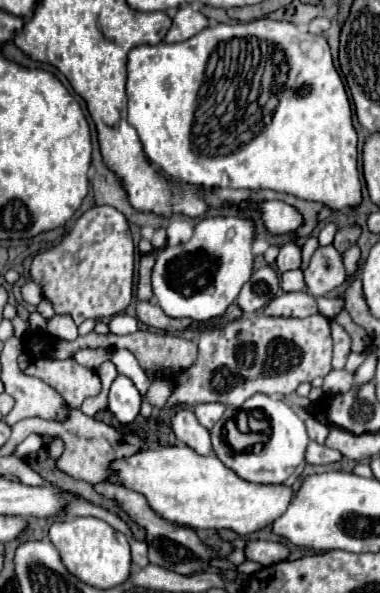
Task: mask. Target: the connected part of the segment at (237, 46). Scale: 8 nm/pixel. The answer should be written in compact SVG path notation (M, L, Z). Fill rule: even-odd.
M269 18L239 22L239 24L217 24L217 26L205 28L197 36L193 36L185 42L179 42L179 44L161 42L157 46L133 48L129 52L127 74L129 74L127 76L127 98L129 98L129 118L127 120L137 130L147 158L153 164L161 166L161 170L167 176L173 176L179 182L205 184L205 186L213 186L213 188L251 188L251 190L285 192L285 194L293 194L303 200L321 202L323 206L327 206L333 212L353 210L361 204L363 198L361 198L361 180L359 180L359 172L357 172L357 132L353 128L351 104L349 104L349 98L341 84L341 78L333 66L327 40L323 36L299 32L297 26L291 22L273 22ZM267 68L285 68L285 72L287 72L283 88L269 100L267 100L267 80L265 80ZM247 80L261 80L261 86L255 88L251 84L251 88L247 90Z

